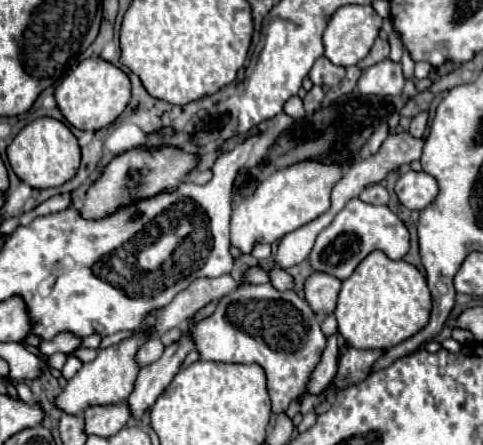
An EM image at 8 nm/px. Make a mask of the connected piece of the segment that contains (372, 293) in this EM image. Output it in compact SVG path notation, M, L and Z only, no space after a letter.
M372 251L354 273L342 281L336 305L338 331L356 349L390 349L416 335L430 317L430 291L424 275L404 259L394 261Z

